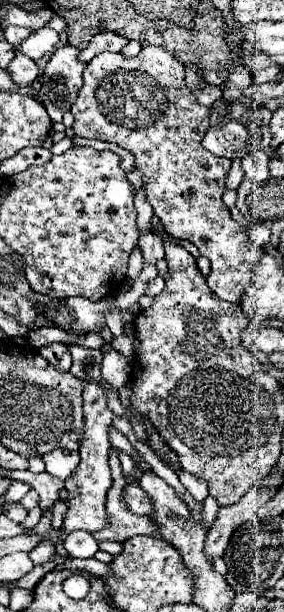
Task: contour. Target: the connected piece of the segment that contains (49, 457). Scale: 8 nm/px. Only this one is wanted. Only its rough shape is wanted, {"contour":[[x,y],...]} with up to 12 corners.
{"contour":[[53,449],[45,453],[47,473],[67,479],[79,465],[79,451]]}

